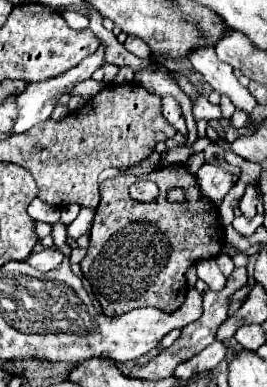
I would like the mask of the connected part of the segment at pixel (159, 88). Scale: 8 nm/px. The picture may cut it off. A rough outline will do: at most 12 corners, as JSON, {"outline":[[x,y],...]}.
{"outline":[[164,65],[140,71],[134,77],[146,91],[180,101],[188,127],[188,143],[196,135],[192,101],[180,91]]}

